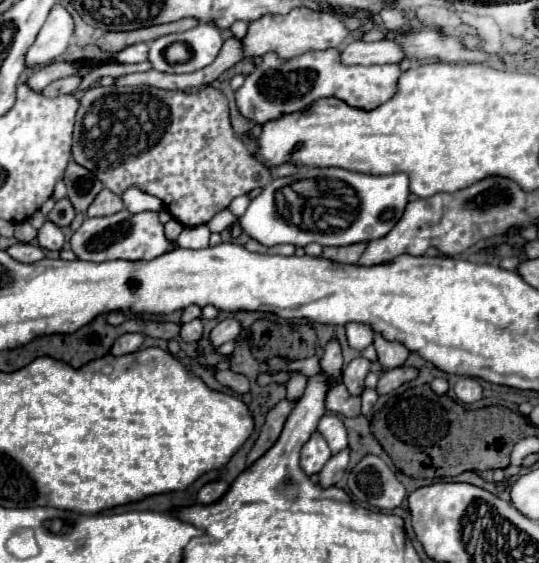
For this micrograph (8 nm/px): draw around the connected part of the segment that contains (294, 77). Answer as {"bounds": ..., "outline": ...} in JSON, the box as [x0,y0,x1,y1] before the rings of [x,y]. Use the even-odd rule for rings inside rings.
{"bounds":[235,50,401,124],"outline":[[[337,50],[309,52],[297,58],[283,60],[277,54],[265,54],[255,70],[245,76],[243,86],[235,92],[235,102],[247,120],[265,124],[285,114],[299,112],[319,98],[337,98],[351,108],[373,110],[387,102],[397,92],[397,80],[401,72],[397,64],[383,66],[341,66],[337,62]]]}

